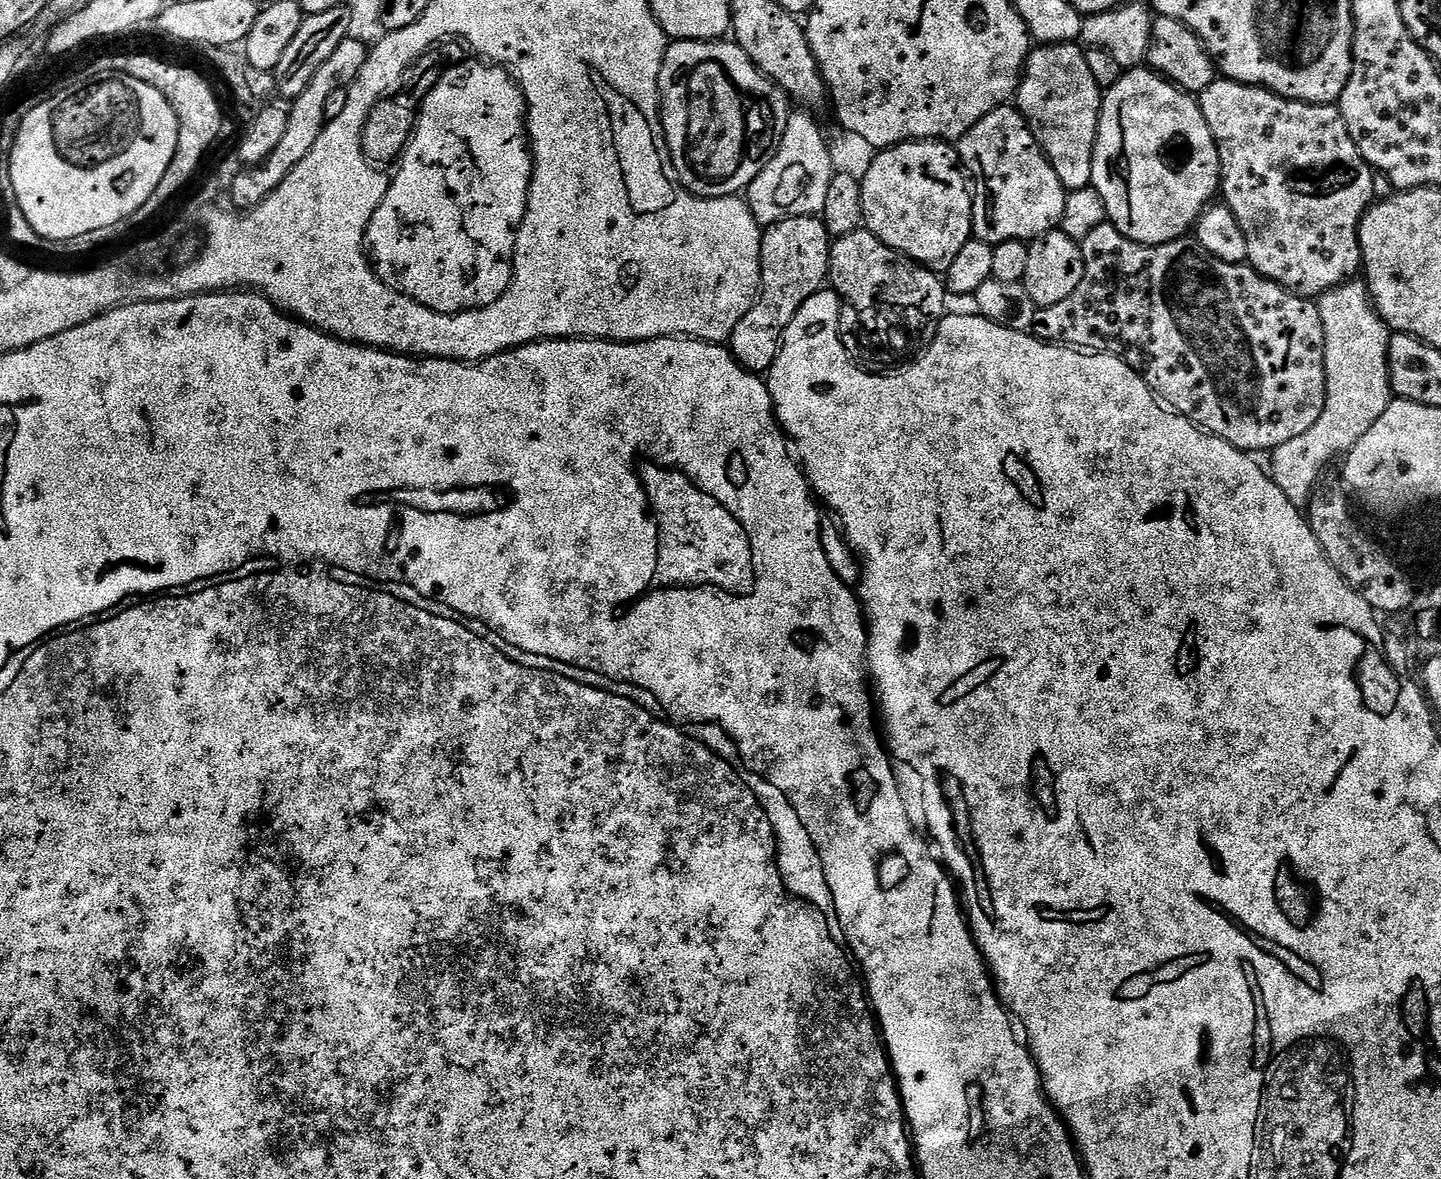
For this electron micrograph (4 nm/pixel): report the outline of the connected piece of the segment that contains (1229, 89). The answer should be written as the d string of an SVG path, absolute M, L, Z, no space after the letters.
M1217 78L1206 91L1199 93L1198 103L1206 118L1206 126L1210 126L1214 142L1218 146L1222 200L1238 218L1242 234L1246 234L1247 263L1251 264L1252 269L1260 276L1281 284L1288 292L1295 292L1297 296L1305 298L1319 298L1339 284L1355 281L1361 275L1364 262L1360 249L1360 223L1365 212L1374 203L1372 195L1376 192L1376 184L1372 181L1374 169L1362 158L1354 138L1350 138L1350 130L1346 130L1346 122L1339 107L1330 104L1304 104L1300 100L1288 100L1284 96L1269 92L1267 88L1256 88L1253 84L1239 84L1223 78Z

